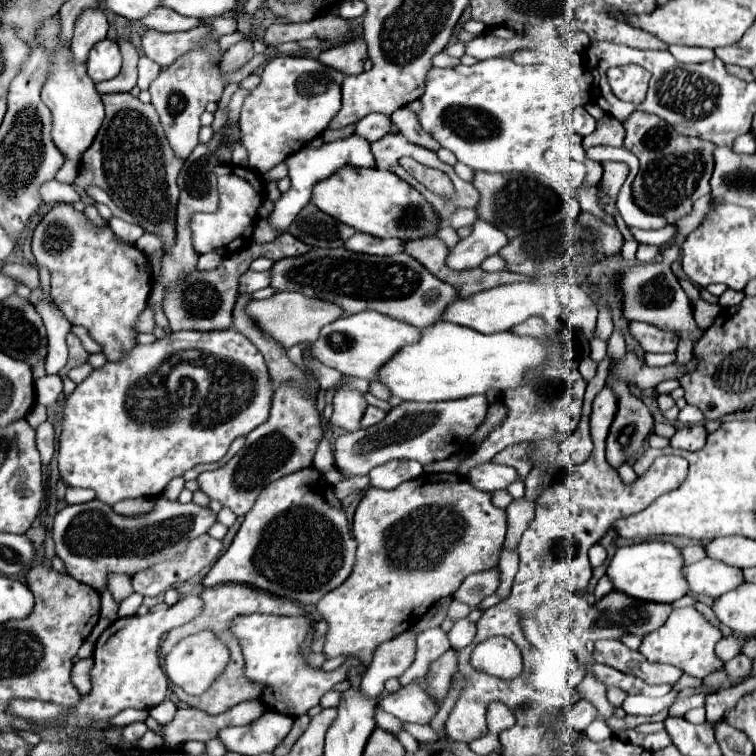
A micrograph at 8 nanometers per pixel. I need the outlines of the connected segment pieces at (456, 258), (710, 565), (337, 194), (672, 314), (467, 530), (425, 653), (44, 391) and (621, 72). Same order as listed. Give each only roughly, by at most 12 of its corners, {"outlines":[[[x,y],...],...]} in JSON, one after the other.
{"outlines":[[[477,220],[473,232],[449,250],[447,266],[477,268],[509,240]],[[711,558],[683,566],[689,592],[719,598],[741,568]],[[343,166],[311,204],[357,232],[437,232],[425,198],[395,174]],[[665,262],[613,274],[627,322],[677,334],[689,362],[703,332]],[[457,474],[367,488],[355,570],[315,608],[369,666],[463,578],[507,514]],[[441,628],[417,636],[415,662],[399,676],[411,678],[425,676],[427,666],[451,648]],[[59,376],[35,378],[35,398],[49,406],[61,394]],[[631,66],[609,68],[609,86],[617,98],[641,104],[647,72]]]}

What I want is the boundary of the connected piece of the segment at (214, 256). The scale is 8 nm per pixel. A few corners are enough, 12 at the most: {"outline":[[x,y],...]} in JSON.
{"outline":[[217,252],[199,256],[197,270],[215,270],[221,264]]}

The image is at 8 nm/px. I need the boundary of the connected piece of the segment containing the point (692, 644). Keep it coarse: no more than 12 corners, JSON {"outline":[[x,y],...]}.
{"outline":[[695,608],[673,610],[643,636],[649,662],[705,678],[723,662],[721,640]]}

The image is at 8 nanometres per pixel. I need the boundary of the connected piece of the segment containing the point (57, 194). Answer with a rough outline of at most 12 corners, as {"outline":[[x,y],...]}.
{"outline":[[51,180],[41,186],[45,202],[79,202],[73,186]]}

